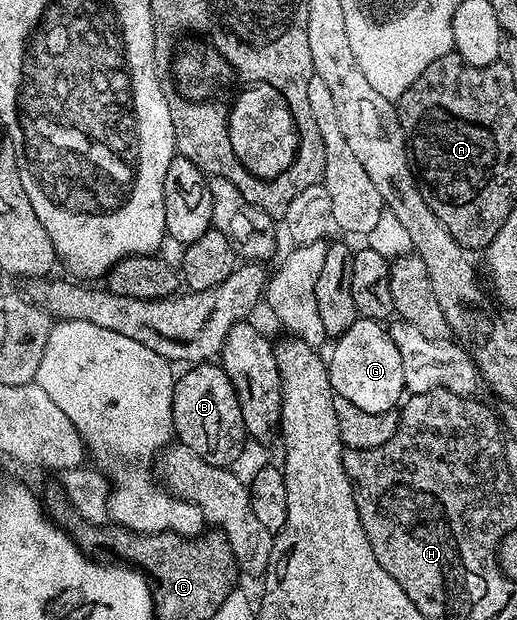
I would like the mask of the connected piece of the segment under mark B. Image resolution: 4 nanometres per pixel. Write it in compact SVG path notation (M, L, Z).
M213 361L199 362L177 375L172 396L172 420L177 441L196 452L208 464L234 464L242 454L242 445L248 442L244 420L232 380Z

